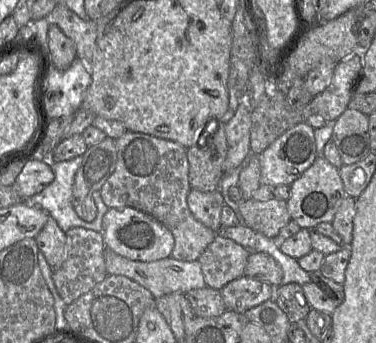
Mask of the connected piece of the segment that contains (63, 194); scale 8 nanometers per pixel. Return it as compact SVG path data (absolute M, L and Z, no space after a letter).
M82 156L73 159L51 162L55 178L40 193L29 199L22 200L34 207L39 207L53 217L58 226L67 232L73 227L83 227L97 232L103 232L103 216L108 212L101 197L100 190L93 193L93 201L97 208L96 218L92 222L82 220L75 212L72 205L72 191L74 178L83 161Z

